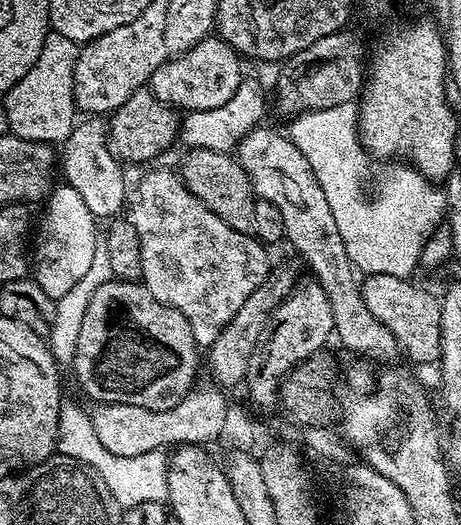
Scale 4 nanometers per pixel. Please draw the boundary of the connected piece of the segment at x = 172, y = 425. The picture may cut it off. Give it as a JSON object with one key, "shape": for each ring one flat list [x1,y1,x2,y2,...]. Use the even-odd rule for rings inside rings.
{"shape":[[215,385,193,387,186,398,170,410,156,411,131,406,125,403,95,403,89,411,95,436,106,450,116,457,134,457,149,453,150,450,168,448,182,444,208,445,220,434,225,433,228,425,227,408,229,399]]}

